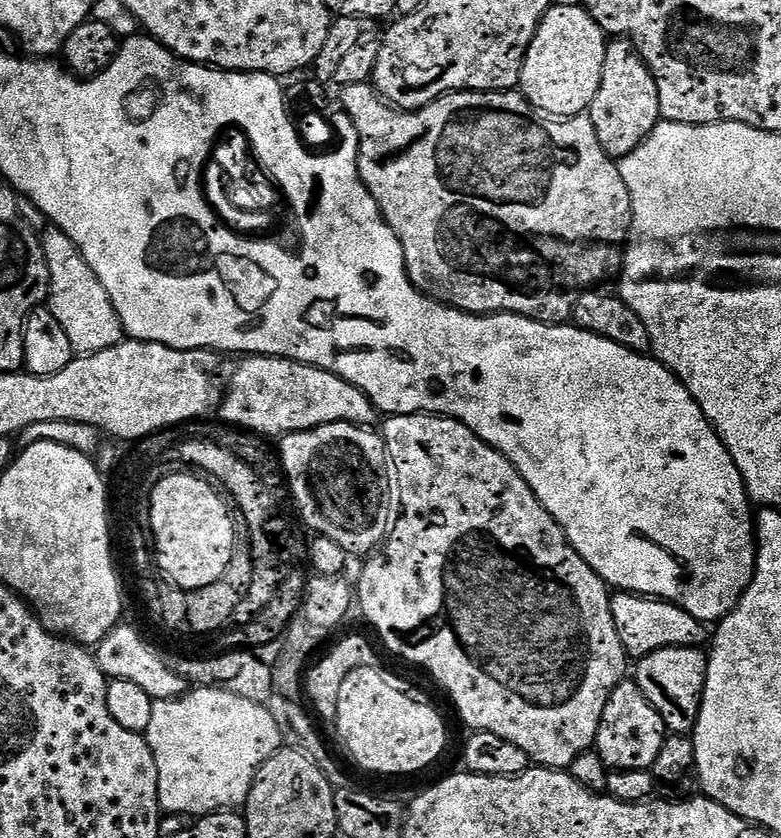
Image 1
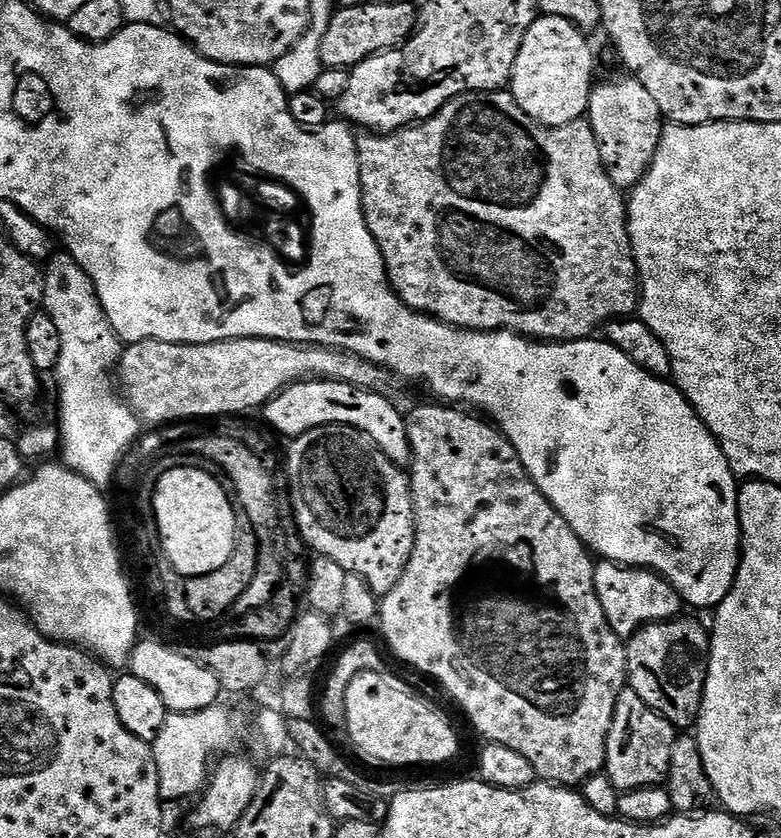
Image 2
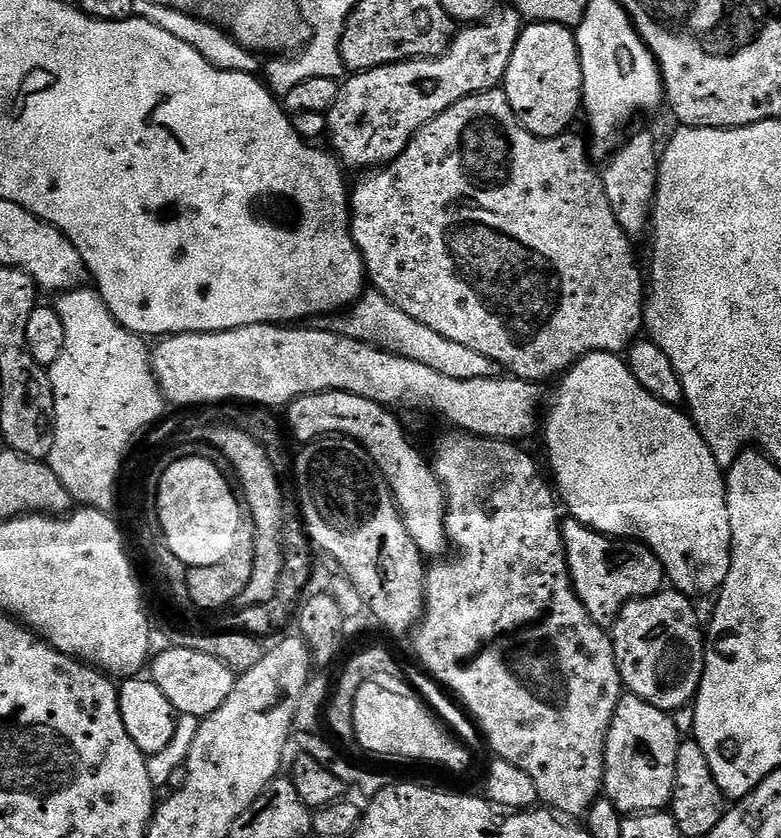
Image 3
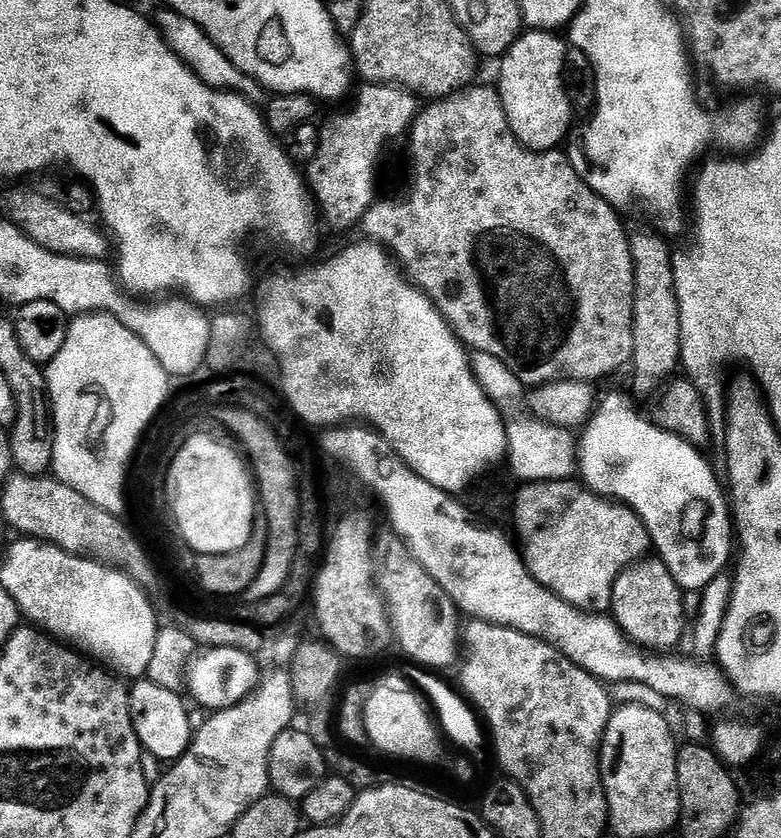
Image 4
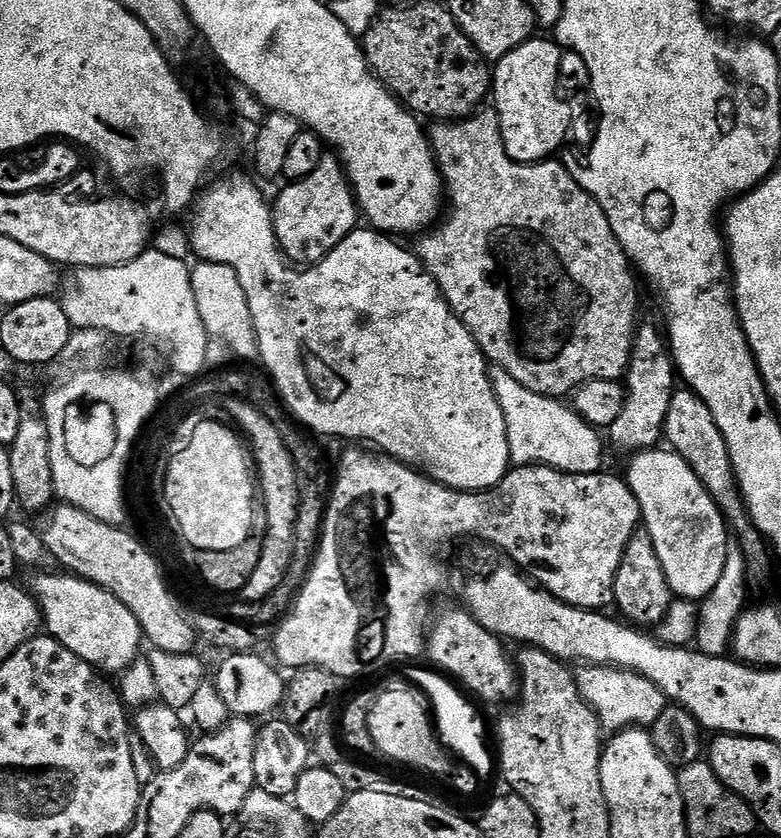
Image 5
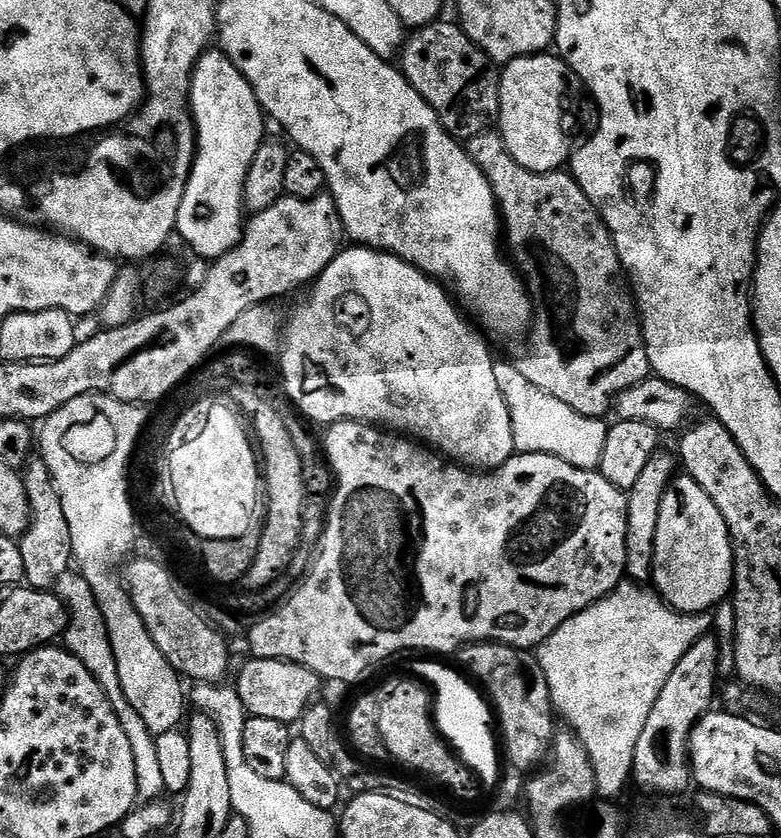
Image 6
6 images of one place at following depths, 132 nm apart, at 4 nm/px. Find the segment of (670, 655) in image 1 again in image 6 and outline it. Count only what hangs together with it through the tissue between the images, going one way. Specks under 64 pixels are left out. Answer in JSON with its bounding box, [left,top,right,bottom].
[624,450,678,586]

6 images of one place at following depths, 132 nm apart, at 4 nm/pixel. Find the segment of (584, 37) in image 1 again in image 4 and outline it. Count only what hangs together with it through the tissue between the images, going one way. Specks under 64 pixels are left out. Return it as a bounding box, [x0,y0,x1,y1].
[499,30,572,152]

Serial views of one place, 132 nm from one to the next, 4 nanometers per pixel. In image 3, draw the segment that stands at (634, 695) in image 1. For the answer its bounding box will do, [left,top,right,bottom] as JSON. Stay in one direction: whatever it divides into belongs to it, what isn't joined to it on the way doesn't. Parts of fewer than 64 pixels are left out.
[603,695,682,814]

